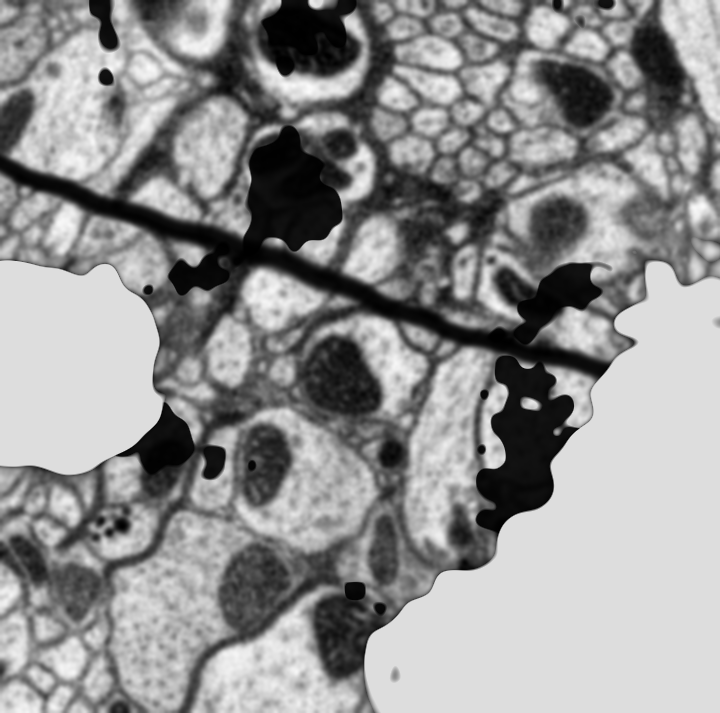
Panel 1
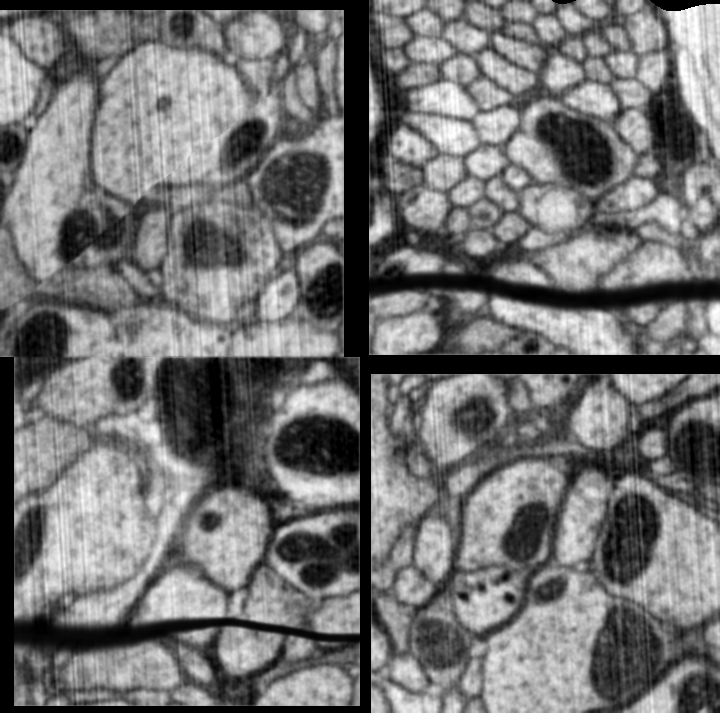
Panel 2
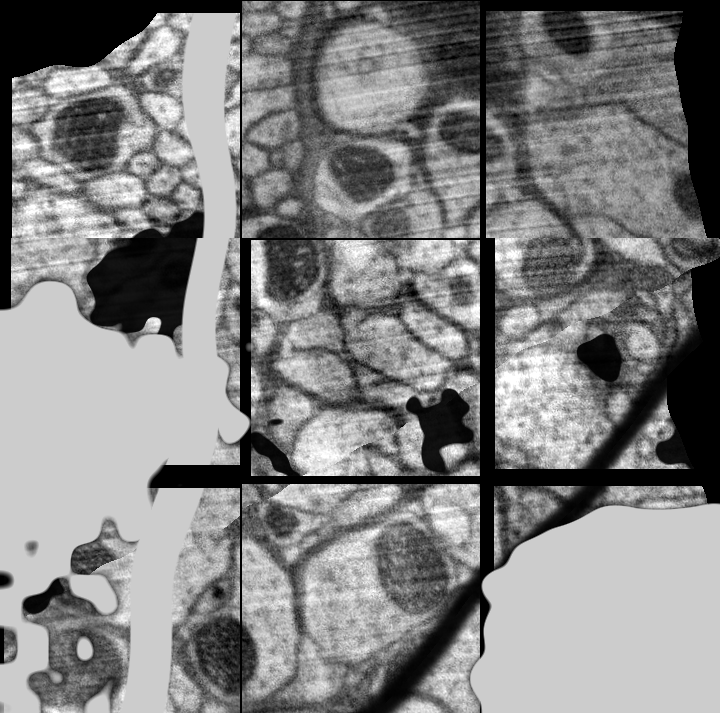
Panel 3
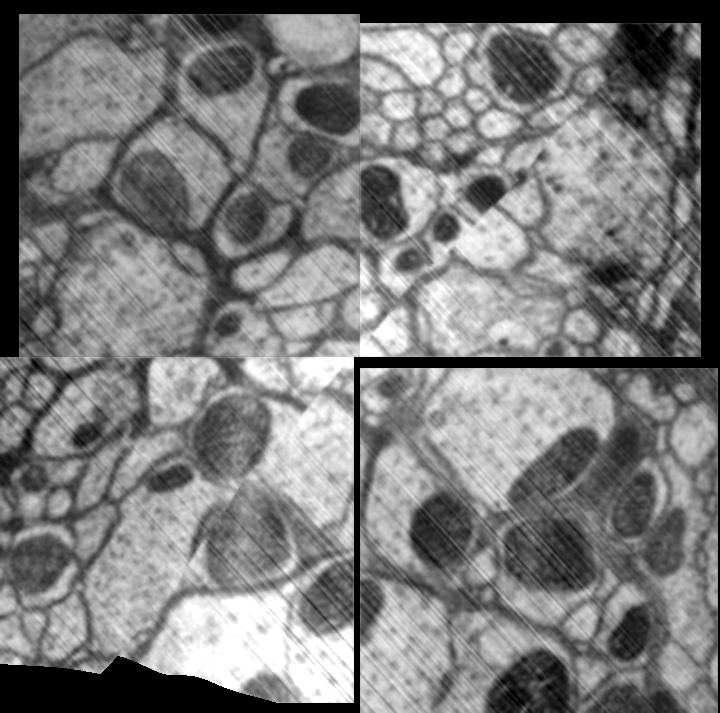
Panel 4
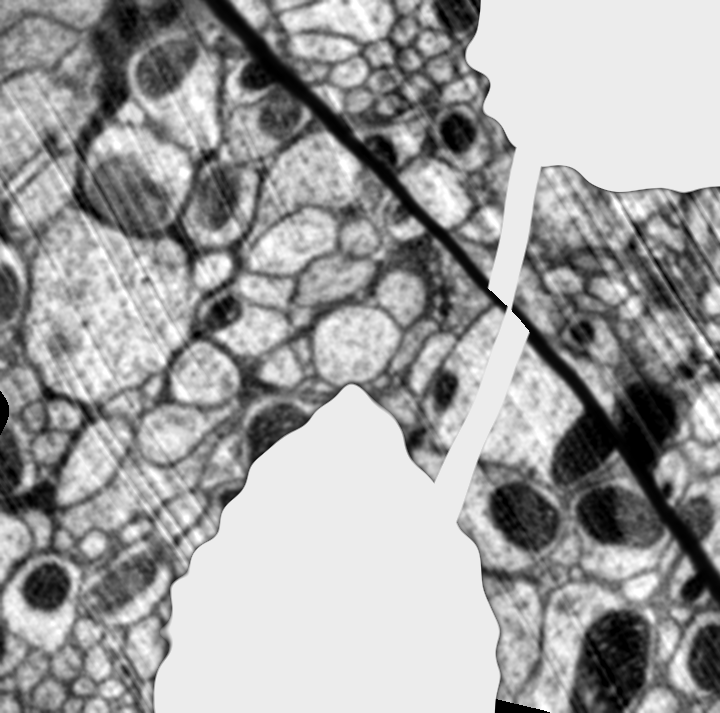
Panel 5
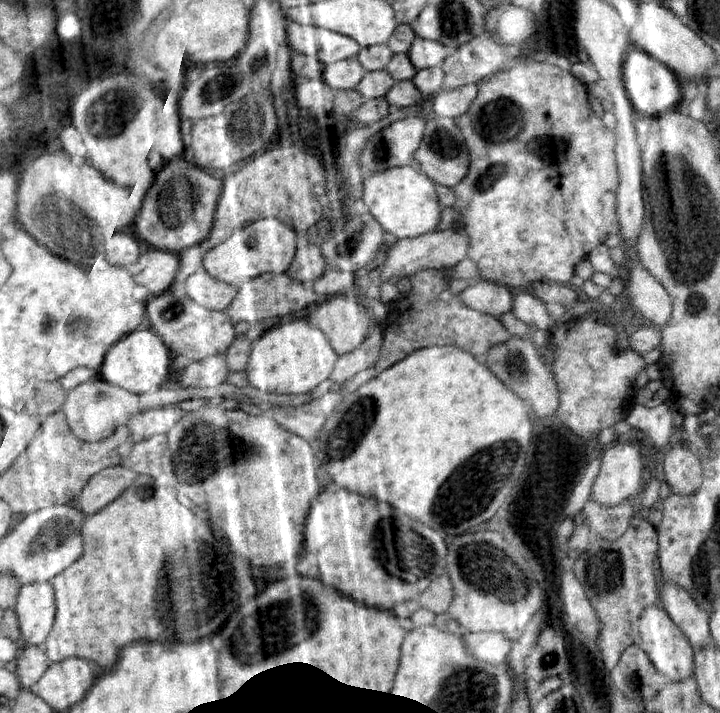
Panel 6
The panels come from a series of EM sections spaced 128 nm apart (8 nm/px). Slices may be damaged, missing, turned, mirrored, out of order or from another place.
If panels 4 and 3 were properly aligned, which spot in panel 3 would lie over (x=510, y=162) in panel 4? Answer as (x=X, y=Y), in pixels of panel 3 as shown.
(x=122, y=226)

